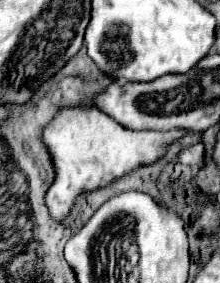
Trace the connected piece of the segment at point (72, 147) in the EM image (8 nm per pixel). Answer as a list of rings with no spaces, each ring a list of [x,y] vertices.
[[[71,105],[61,109],[49,125],[43,129],[41,141],[45,141],[47,153],[53,157],[55,181],[45,193],[45,205],[51,219],[63,223],[71,213],[79,195],[91,193],[95,189],[111,185],[115,179],[129,175],[133,169],[143,165],[153,165],[159,161],[171,143],[185,137],[187,131],[171,129],[167,133],[159,131],[125,129],[109,115],[101,113],[91,105]]]

